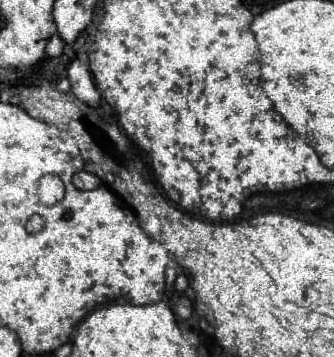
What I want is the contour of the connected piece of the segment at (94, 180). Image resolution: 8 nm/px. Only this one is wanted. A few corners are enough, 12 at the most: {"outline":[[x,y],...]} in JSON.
{"outline":[[79,171],[73,177],[77,189],[93,189],[101,181],[93,173]]}

